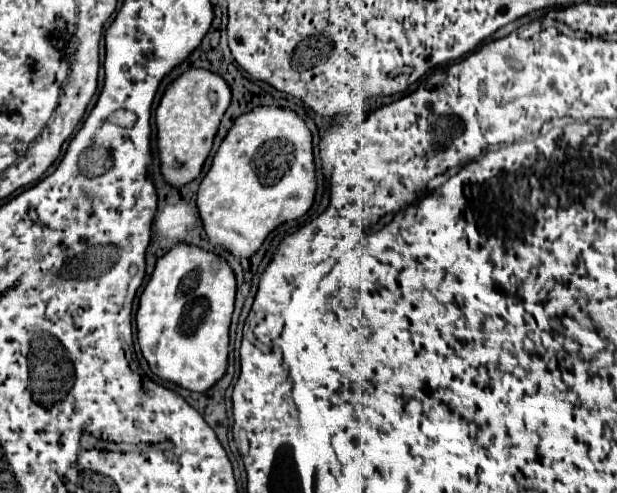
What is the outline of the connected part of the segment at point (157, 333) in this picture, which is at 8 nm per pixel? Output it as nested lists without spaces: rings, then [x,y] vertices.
[[[179,241],[157,259],[135,315],[139,347],[155,375],[191,391],[207,391],[225,375],[235,291],[231,265],[203,247]]]

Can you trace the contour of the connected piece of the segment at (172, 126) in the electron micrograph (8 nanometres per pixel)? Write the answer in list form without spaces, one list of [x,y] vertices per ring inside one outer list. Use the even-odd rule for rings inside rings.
[[[189,67],[167,85],[155,111],[155,123],[161,173],[171,185],[181,187],[201,173],[201,167],[211,151],[213,137],[219,129],[221,117],[231,105],[231,97],[233,95],[229,83],[219,73],[203,67]]]

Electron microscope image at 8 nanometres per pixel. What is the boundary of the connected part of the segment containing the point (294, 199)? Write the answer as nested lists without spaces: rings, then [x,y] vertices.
[[[259,105],[233,121],[197,191],[207,237],[235,257],[253,255],[281,223],[305,215],[315,199],[313,137],[305,119],[277,105]]]

